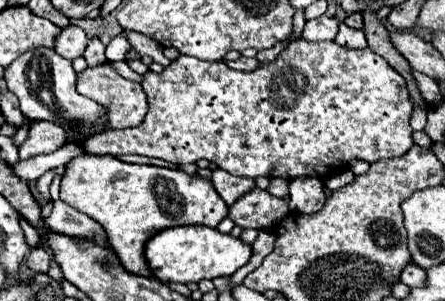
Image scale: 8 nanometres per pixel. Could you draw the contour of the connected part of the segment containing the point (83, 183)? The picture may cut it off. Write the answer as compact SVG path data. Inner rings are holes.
M82 153L72 159L62 175L60 199L100 223L122 267L142 277L152 277L144 247L156 233L176 225L216 227L228 217L228 205L208 179L168 167L122 163L112 155L96 157Z

